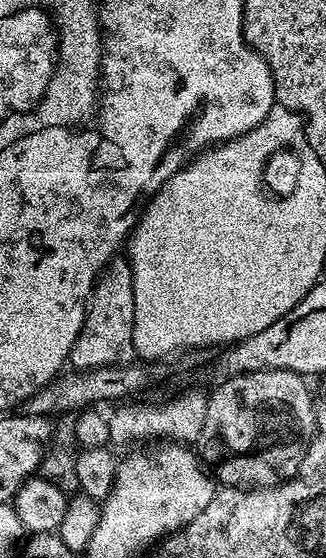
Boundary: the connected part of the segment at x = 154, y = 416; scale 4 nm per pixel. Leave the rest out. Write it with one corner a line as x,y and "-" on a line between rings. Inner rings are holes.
184,390
177,398
172,398
169,402
160,402
157,406
151,406
144,402
141,406
128,406
132,404
120,404
108,418
110,428
110,443
120,446
131,447
133,444
152,444
157,440
171,440
181,444
196,444
200,441
202,424
206,424
206,408
208,407
208,394
200,390

